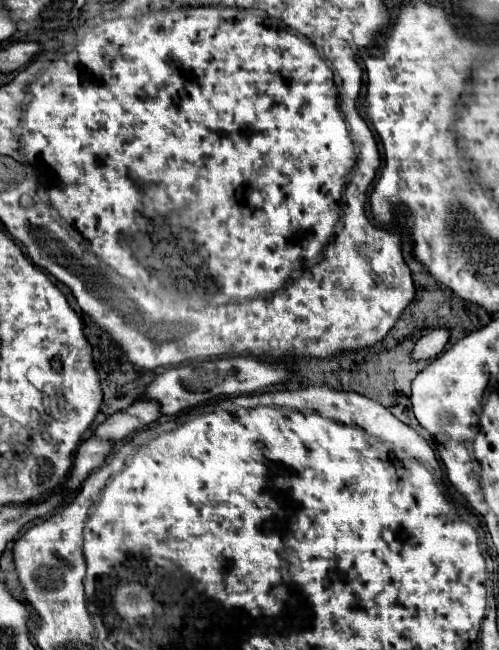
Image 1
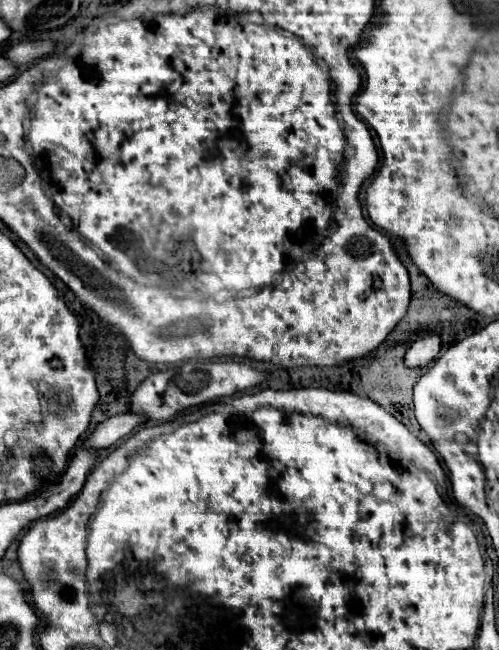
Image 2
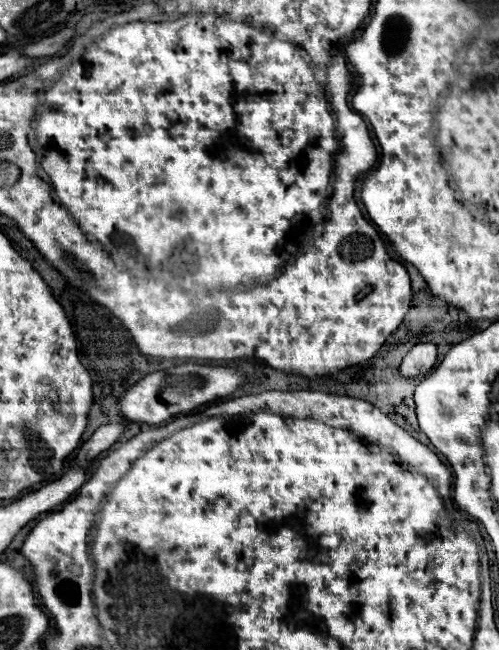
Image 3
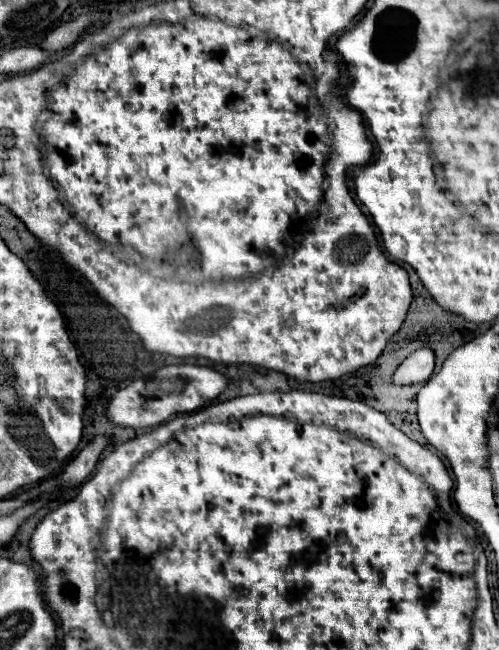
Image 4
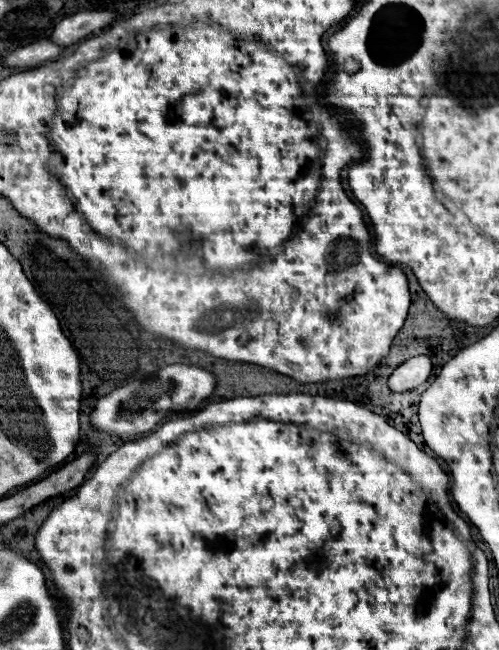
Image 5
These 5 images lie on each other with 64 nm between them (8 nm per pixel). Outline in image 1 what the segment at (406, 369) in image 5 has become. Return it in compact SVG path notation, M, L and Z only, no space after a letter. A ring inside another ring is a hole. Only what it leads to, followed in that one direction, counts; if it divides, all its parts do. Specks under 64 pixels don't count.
M432 330L430 334L422 336L412 350L412 360L430 360L436 358L448 342L448 330Z

